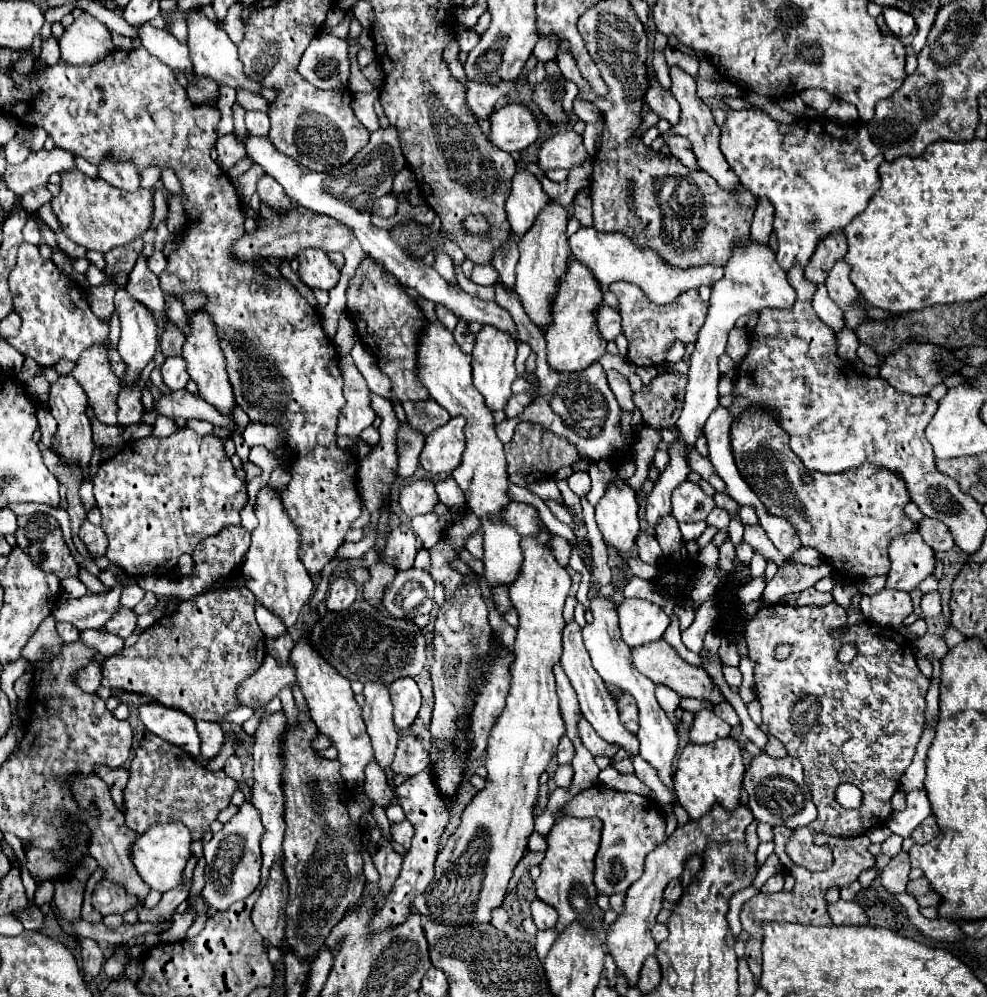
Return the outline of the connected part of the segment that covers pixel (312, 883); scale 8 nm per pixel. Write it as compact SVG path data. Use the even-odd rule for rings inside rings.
M300 713L296 729L288 727L284 743L284 795L286 795L286 835L284 835L284 873L290 883L290 899L286 907L288 927L284 945L306 959L316 955L332 931L344 917L346 909L354 905L366 885L362 875L362 855L352 841L346 839L350 825L346 803L340 801L336 787L340 777L340 763L316 757L310 741L318 735L316 725L306 713Z

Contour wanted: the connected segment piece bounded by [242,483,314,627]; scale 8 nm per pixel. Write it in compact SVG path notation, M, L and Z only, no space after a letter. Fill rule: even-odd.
M266 483L254 503L254 513L258 517L258 527L252 531L252 543L246 553L244 565L242 565L242 577L246 581L246 587L256 595L256 599L270 611L274 611L282 621L292 627L300 615L300 609L306 605L306 601L312 597L314 583L310 575L306 573L298 549L300 549L300 533L296 525L292 525L292 519L288 517L282 501L280 491L274 489L270 483Z

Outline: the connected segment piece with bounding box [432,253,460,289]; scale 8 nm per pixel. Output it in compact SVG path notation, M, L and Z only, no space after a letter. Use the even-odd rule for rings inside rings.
M436 253L436 259L434 259L434 265L432 265L440 277L444 277L448 281L448 285L452 285L452 289L460 289L458 281L456 281L456 275L454 275L454 261L450 255L444 255L444 253Z

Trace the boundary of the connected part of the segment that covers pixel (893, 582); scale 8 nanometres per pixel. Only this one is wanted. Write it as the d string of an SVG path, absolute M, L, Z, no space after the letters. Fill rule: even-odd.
M920 533L896 537L890 543L890 573L886 587L910 593L934 571L934 551L922 541Z

